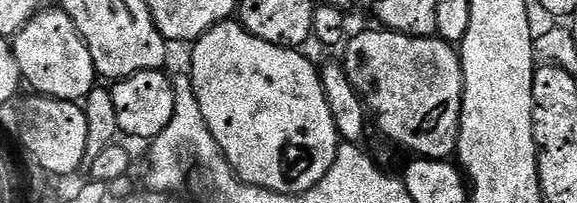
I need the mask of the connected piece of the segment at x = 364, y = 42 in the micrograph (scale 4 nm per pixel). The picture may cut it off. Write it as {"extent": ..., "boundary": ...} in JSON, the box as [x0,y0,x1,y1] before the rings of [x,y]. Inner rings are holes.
{"extent":[341,28,463,159],"boundary":[[[386,28],[378,29],[363,30],[348,37],[341,65],[347,69],[349,80],[373,115],[374,125],[375,122],[379,125],[385,137],[412,150],[415,153],[412,155],[419,158],[450,159],[459,144],[459,117],[463,107],[463,64],[458,49],[438,36],[421,38],[413,34],[396,34]]]}

